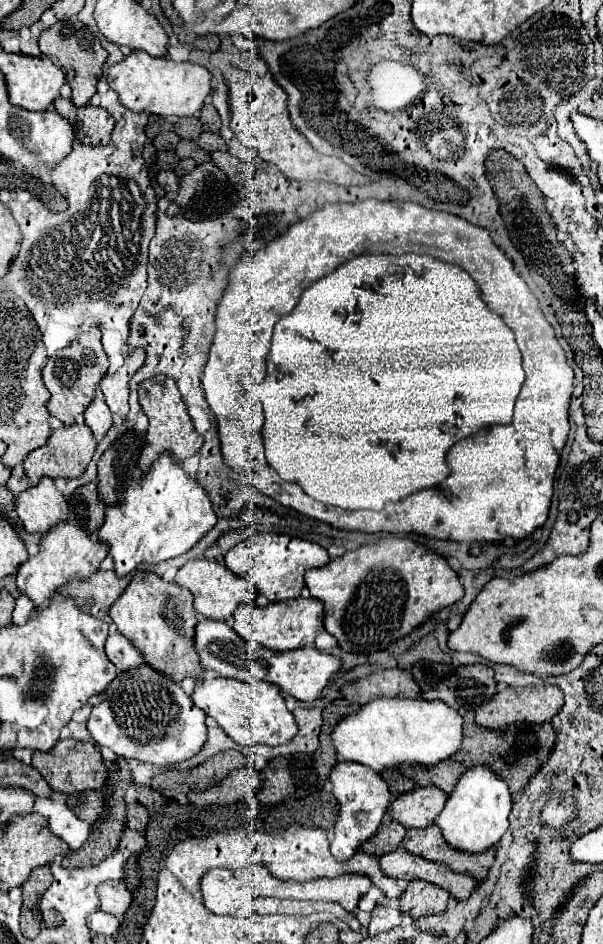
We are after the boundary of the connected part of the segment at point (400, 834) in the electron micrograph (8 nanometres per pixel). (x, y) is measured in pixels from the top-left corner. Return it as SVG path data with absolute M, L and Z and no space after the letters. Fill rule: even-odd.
M385 821L379 831L365 843L361 845L361 849L365 853L371 853L375 857L383 855L383 853L389 853L393 849L399 847L399 843L403 841L405 837L405 827L403 825L397 825L395 821Z

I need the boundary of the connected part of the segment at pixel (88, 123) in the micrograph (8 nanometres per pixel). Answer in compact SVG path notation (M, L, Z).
M57 97L53 105L61 117L71 121L75 139L79 139L83 145L107 145L111 141L115 119L105 109L93 105L75 107L69 99L61 97Z

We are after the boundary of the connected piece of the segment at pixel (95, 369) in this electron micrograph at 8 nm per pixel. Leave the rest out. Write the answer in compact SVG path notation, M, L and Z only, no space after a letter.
M91 327L87 333L77 335L69 347L57 351L53 357L49 357L45 369L43 369L43 381L45 387L51 393L51 399L47 401L47 409L53 417L61 419L65 425L75 423L75 417L81 415L87 405L93 399L93 391L97 389L101 377L107 373L109 361L101 345L101 331L99 327Z

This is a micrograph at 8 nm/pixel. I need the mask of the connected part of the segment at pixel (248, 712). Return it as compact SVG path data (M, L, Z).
M225 677L201 679L197 681L191 697L195 705L201 707L209 717L213 717L223 727L223 731L239 745L285 745L297 733L295 719L281 697L281 689L265 681L249 683Z

